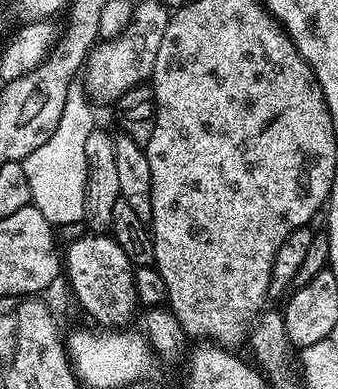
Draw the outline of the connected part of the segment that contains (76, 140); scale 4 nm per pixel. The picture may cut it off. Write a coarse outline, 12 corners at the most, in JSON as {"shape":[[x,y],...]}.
{"shape":[[72,83],[53,135],[23,160],[53,227],[84,220],[85,142],[97,127]]}

